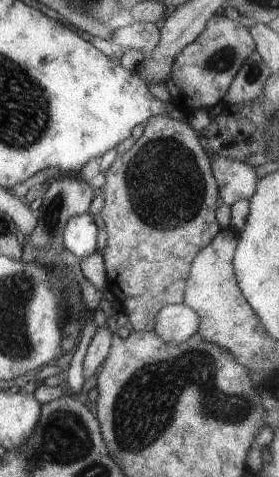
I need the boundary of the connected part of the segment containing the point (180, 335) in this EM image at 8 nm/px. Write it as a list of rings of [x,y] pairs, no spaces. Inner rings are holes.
[[[170,304],[159,311],[154,331],[165,343],[182,343],[199,329],[199,315],[184,304]]]

